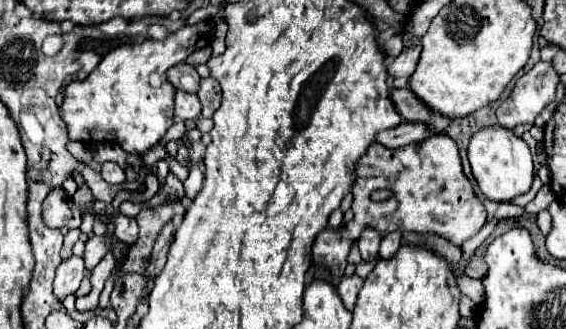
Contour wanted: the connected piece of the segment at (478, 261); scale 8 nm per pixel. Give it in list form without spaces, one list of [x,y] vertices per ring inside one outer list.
[[[479,248],[477,252],[475,252],[475,256],[471,258],[471,262],[467,264],[467,268],[465,268],[465,274],[469,276],[469,278],[485,278],[485,272],[487,272],[487,266],[483,264],[483,248]]]

